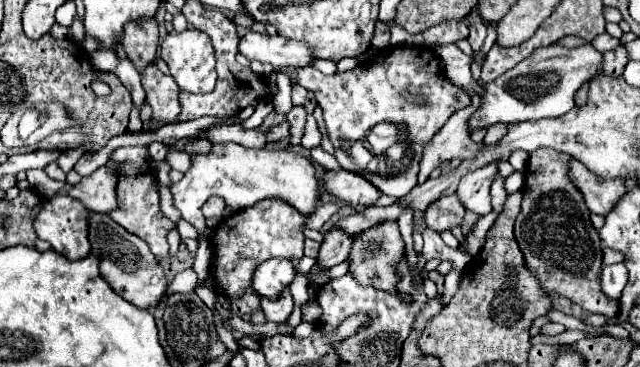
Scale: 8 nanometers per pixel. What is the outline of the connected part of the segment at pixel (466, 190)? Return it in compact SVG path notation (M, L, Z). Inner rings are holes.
M490 163L486 167L480 167L480 169L474 169L474 171L468 171L462 179L460 179L460 185L458 185L458 197L462 201L462 205L470 211L474 211L476 215L486 215L492 211L490 207L490 187L492 187L492 181L500 175L498 171L498 165L496 163Z

